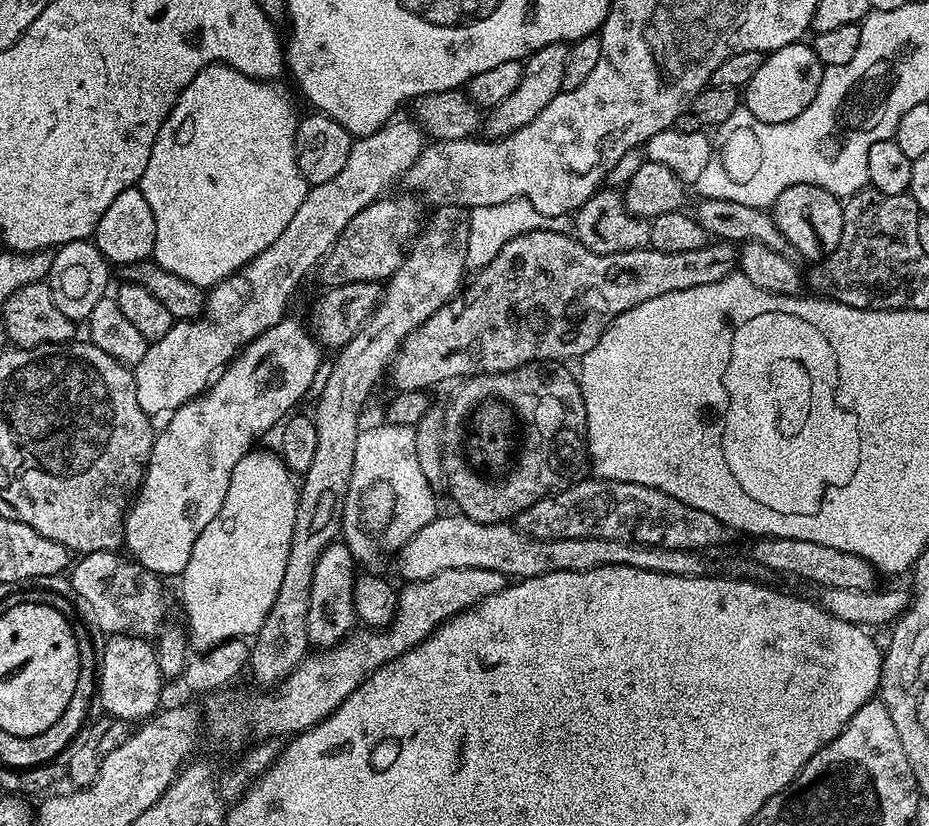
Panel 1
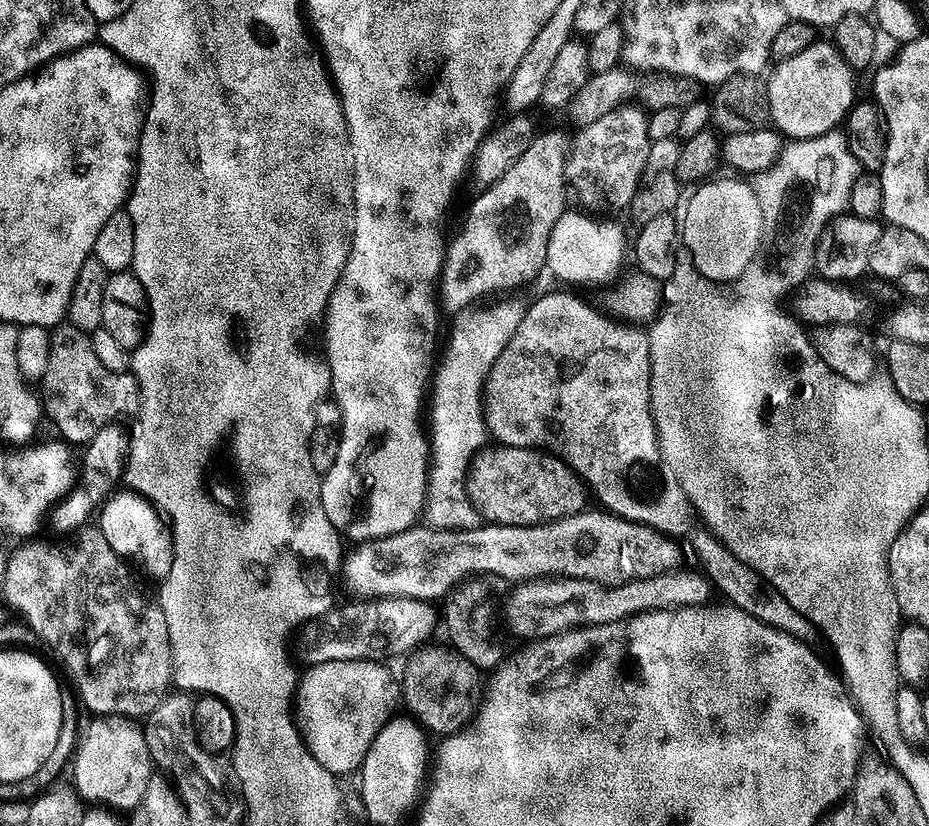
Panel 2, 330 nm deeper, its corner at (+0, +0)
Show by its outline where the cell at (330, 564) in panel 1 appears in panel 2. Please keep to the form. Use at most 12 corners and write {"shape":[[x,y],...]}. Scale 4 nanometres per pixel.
{"shape":[[379,660],[311,665],[294,715],[309,752],[355,773],[397,703]]}

